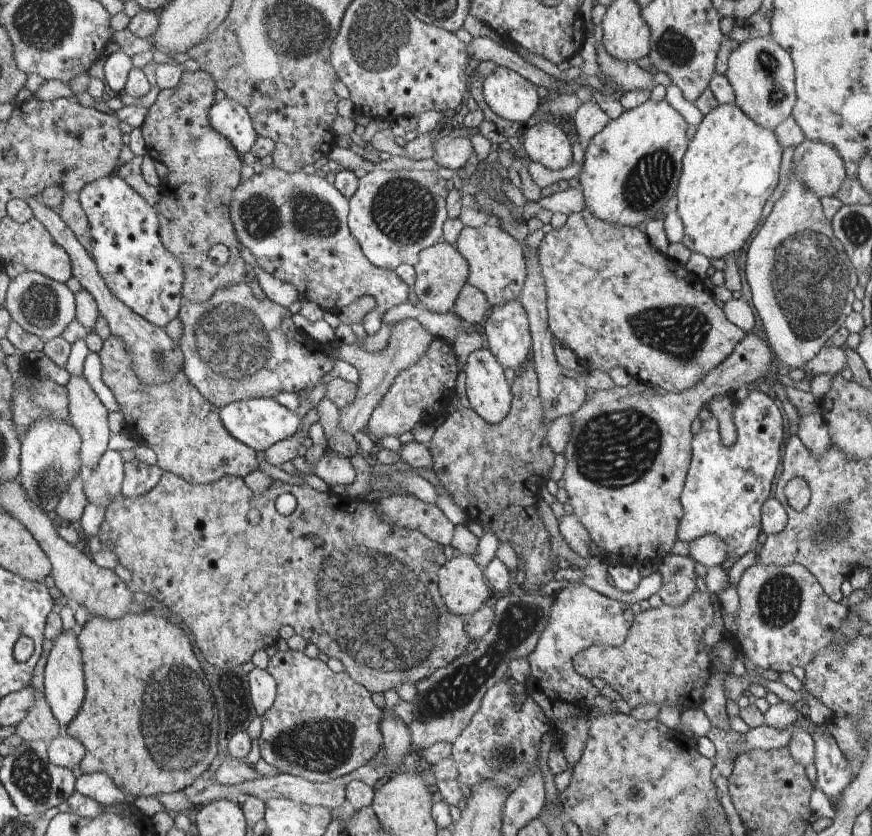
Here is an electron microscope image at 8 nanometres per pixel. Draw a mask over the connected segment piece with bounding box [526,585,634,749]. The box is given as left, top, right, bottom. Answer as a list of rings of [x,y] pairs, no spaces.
[[[567,585],[552,597],[554,602],[550,608],[550,620],[542,630],[541,637],[535,638],[534,650],[526,659],[530,670],[528,678],[535,683],[529,696],[542,707],[554,743],[561,749],[560,741],[564,741],[565,734],[558,728],[559,720],[571,714],[582,716],[577,710],[581,708],[576,703],[579,698],[583,701],[587,718],[593,708],[600,711],[601,714],[597,715],[617,712],[610,700],[597,694],[598,690],[591,685],[590,680],[573,670],[573,656],[591,645],[616,646],[622,643],[634,615],[627,604],[607,598],[585,585]]]

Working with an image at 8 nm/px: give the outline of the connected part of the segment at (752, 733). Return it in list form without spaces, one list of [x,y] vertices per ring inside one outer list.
[[[762,724],[758,727],[744,733],[745,740],[738,746],[735,757],[738,757],[739,753],[747,752],[751,749],[778,749],[779,747],[788,746],[790,741],[790,734],[792,733],[792,725],[786,726],[785,728],[778,729],[770,727],[769,725]]]

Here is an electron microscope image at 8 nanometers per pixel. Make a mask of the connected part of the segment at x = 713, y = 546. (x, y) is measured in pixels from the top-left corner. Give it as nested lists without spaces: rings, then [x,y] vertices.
[[[704,534],[695,537],[691,543],[687,543],[689,549],[689,556],[697,564],[709,567],[717,565],[725,565],[726,560],[726,546],[725,543],[715,535]]]

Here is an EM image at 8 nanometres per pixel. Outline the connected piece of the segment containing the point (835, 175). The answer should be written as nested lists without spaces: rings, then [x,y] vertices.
[[[803,139],[794,149],[790,168],[792,174],[818,199],[834,196],[846,176],[843,161],[827,145]]]

